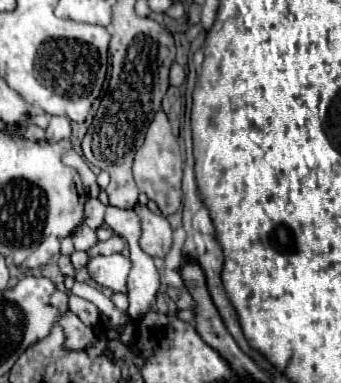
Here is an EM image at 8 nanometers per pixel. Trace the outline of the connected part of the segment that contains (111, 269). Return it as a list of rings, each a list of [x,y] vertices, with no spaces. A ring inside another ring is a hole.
[[[114,253],[108,257],[92,257],[86,265],[94,281],[118,293],[126,293],[126,281],[128,281],[130,267],[132,267],[132,261],[124,257],[122,253]]]

